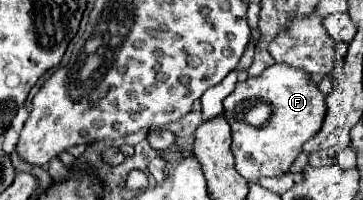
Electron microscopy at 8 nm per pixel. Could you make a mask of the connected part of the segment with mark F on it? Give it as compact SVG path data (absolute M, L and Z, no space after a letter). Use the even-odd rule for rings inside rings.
M274 63L258 77L248 77L246 81L236 83L236 89L224 99L224 119L232 127L232 153L236 157L238 173L250 183L260 177L284 175L300 155L302 145L320 131L324 111L326 97L318 87L310 85L304 69ZM258 103L266 103L272 109L262 127L254 127L244 121L244 115Z

